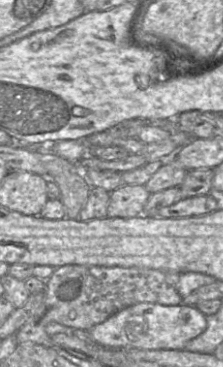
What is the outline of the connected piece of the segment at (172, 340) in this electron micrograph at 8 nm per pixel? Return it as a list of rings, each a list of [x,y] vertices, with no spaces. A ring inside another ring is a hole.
[[[142,302],[114,313],[87,331],[93,342],[110,349],[183,350],[188,341],[199,336],[206,328],[206,315],[196,306]]]

